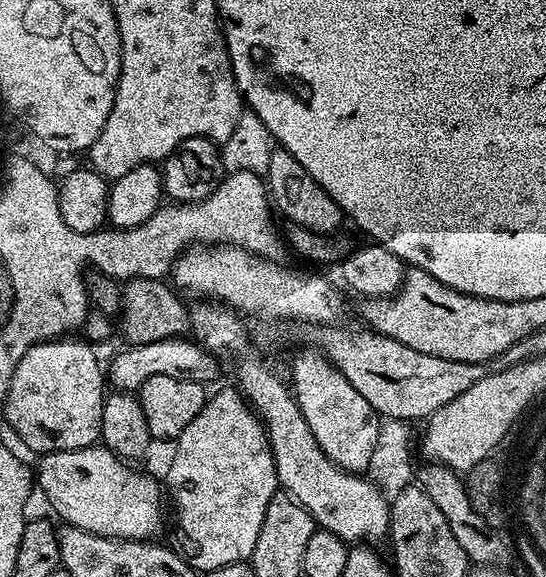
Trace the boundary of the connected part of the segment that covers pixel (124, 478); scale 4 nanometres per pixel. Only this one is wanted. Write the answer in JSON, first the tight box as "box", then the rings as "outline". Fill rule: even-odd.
{"box":[37,447,159,541],"outline":[[[106,447],[70,449],[45,453],[38,458],[37,485],[43,488],[49,504],[55,508],[60,522],[81,527],[81,531],[102,537],[120,537],[123,541],[146,541],[159,529],[159,485],[151,477],[130,469],[128,462]]]}

